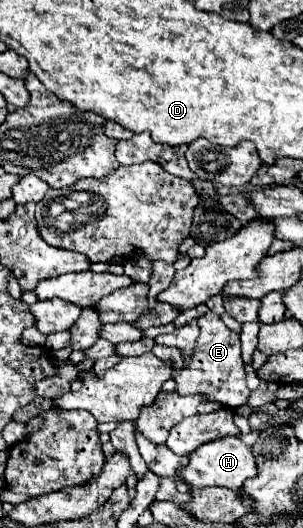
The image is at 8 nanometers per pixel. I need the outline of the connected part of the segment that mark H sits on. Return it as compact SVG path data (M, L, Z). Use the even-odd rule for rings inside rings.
M222 437L218 441L208 441L190 457L190 463L182 469L182 479L192 487L228 487L238 491L248 477L258 475L258 465L252 449L238 437Z

